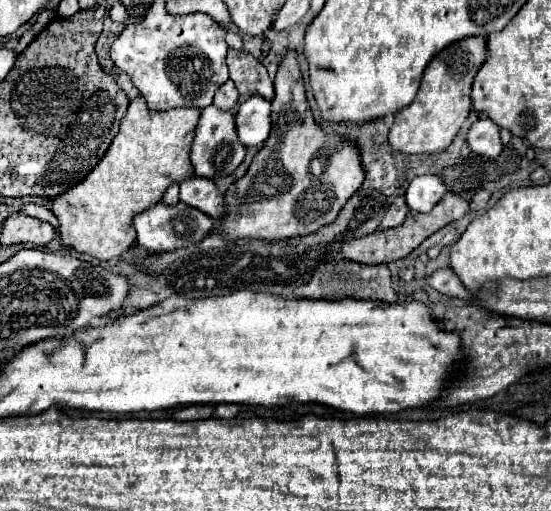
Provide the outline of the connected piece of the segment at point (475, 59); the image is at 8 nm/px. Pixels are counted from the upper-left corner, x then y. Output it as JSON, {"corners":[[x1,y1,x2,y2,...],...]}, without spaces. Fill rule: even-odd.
{"corners":[[464,38,460,42,454,42,452,46,446,46,424,70,424,78,412,106,406,106,404,110,400,110,400,114,396,114,394,126,390,128,388,136,392,150,402,154,444,152,472,110,470,86,484,58,486,58,484,38]]}

